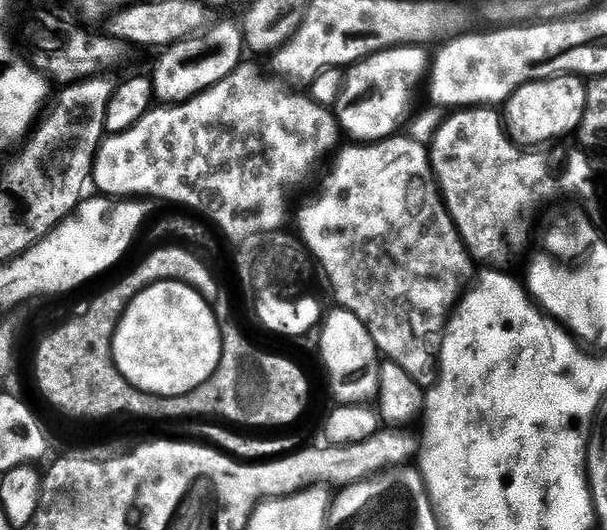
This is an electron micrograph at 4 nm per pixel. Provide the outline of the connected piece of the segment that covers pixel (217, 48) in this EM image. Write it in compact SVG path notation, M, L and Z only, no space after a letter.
M231 22L213 26L198 34L192 34L181 42L175 42L160 53L163 55L156 60L155 71L150 71L149 74L156 103L178 106L188 102L190 98L197 97L201 92L225 80L244 61L245 43L242 29Z

